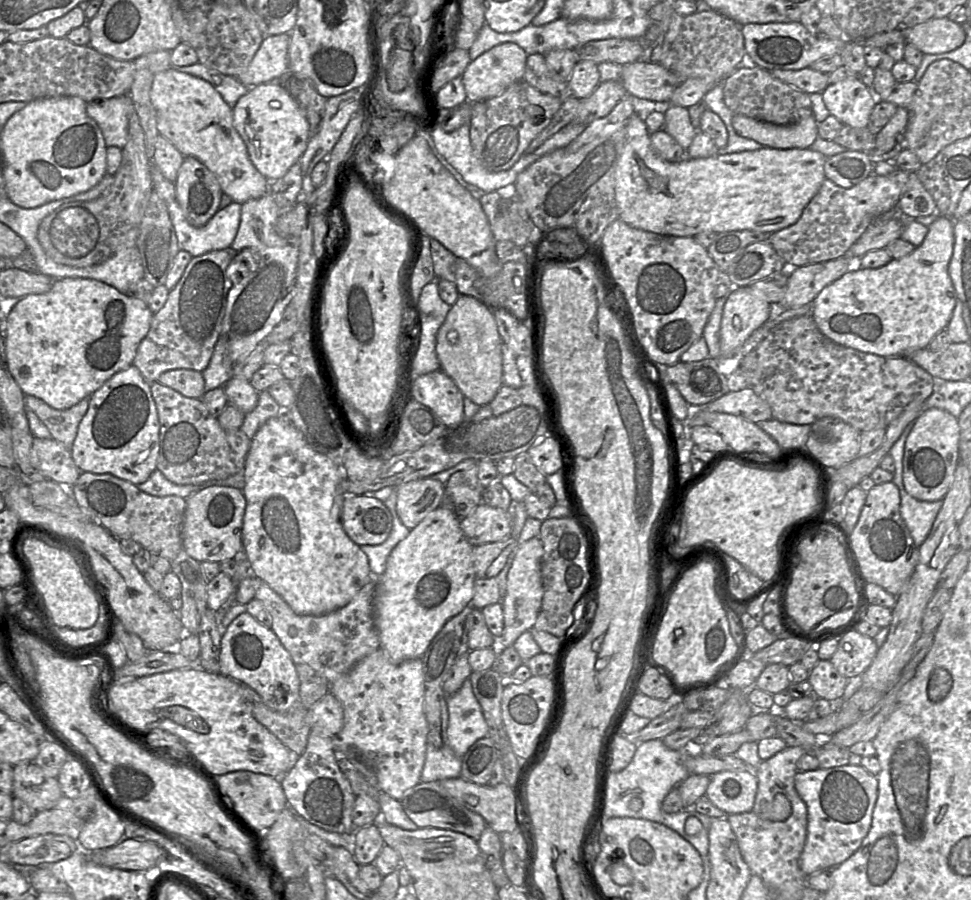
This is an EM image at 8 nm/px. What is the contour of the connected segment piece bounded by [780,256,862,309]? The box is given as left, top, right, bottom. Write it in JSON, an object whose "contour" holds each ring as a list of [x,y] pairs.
{"contour":[[[845,256],[802,267],[789,267],[787,290],[780,304],[784,305],[786,309],[808,305],[813,302],[822,289],[839,279],[846,272],[856,271],[861,268],[860,258]]]}

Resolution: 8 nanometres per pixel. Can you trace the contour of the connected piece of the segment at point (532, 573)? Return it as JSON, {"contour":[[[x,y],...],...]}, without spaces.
{"contour":[[[539,536],[518,544],[517,553],[507,574],[506,594],[501,600],[504,628],[502,636],[498,639],[499,648],[513,646],[515,640],[535,624],[543,598],[541,576],[543,553],[543,544]]]}

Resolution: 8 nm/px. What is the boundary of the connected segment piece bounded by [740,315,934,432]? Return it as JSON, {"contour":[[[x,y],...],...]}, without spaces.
{"contour":[[[812,316],[786,320],[740,361],[752,388],[770,406],[774,420],[795,425],[812,425],[823,417],[839,418],[858,431],[886,428],[914,400],[926,401],[934,390],[933,377],[904,356],[878,356],[834,343],[818,329]]]}

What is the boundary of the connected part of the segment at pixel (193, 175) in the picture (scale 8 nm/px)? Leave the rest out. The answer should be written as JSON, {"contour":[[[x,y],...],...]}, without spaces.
{"contour":[[[184,158],[174,182],[176,198],[187,222],[204,226],[219,210],[223,194],[216,176],[198,159]]]}

